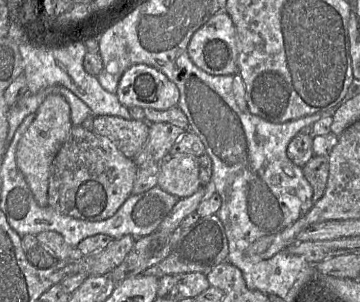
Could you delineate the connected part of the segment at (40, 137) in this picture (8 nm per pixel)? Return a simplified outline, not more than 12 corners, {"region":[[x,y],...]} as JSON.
{"region":[[51,94],[17,144],[17,166],[48,206],[52,161],[72,127]]}

